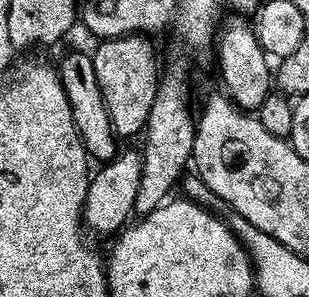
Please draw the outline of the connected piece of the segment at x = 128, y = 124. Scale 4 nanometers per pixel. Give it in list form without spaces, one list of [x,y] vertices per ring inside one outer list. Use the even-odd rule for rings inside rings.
[[[140,33],[131,35],[117,35],[115,39],[106,39],[99,44],[97,51],[91,52],[94,73],[96,74],[96,87],[100,90],[100,95],[104,99],[104,104],[108,110],[108,116],[112,122],[113,132],[120,135],[136,135],[148,126],[150,117],[150,105],[154,105],[156,88],[158,86],[158,71],[156,75],[156,55],[152,52],[151,38]]]

